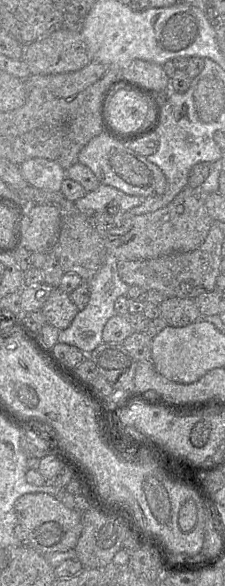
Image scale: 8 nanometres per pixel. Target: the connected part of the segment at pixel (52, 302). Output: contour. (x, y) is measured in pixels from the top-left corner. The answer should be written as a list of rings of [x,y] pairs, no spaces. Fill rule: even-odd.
[[[54,288],[44,303],[41,312],[47,323],[60,331],[68,328],[79,309],[70,298],[70,294],[60,288]]]

